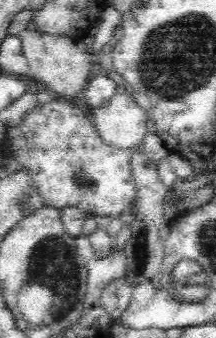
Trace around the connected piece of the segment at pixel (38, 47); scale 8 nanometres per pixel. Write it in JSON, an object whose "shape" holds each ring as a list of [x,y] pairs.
{"shape":[[[35,31],[19,33],[23,55],[28,62],[27,78],[44,83],[51,91],[58,93],[62,99],[71,102],[72,98],[81,95],[90,81],[92,58],[87,53],[86,45],[81,38],[55,36]]]}

